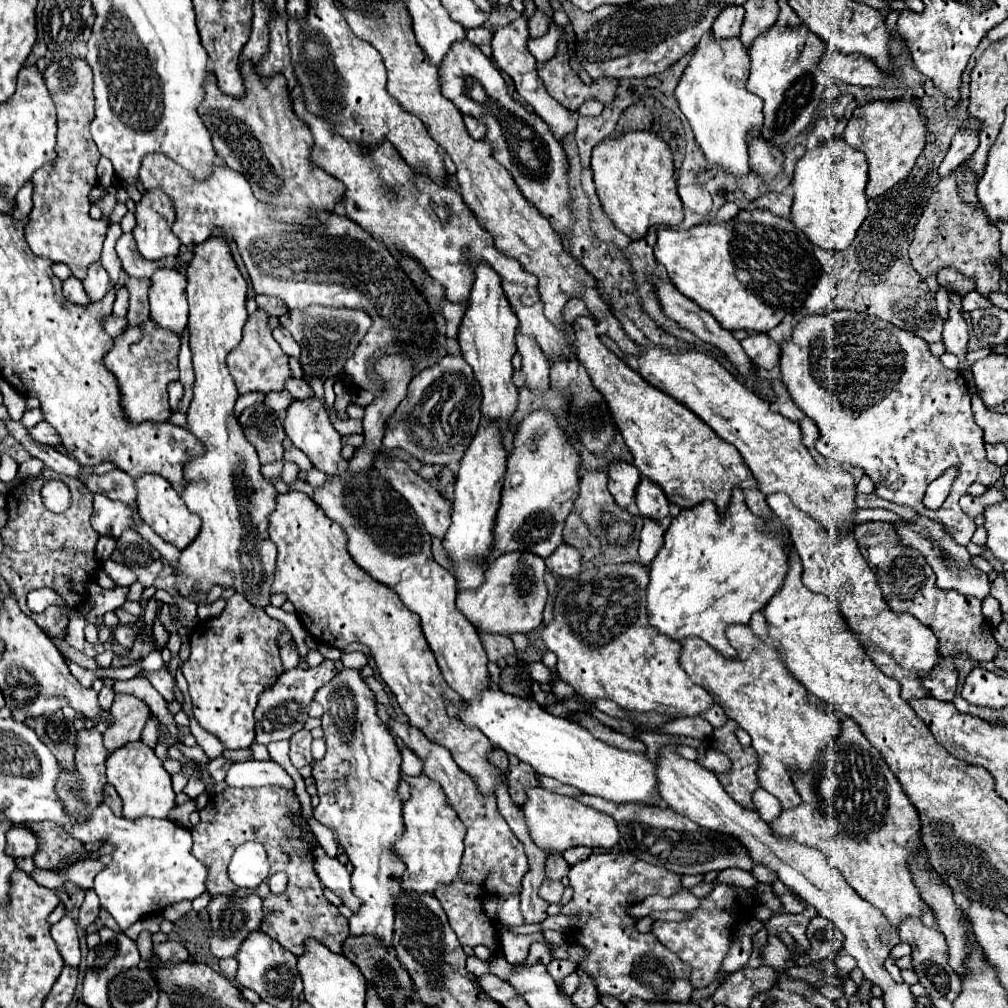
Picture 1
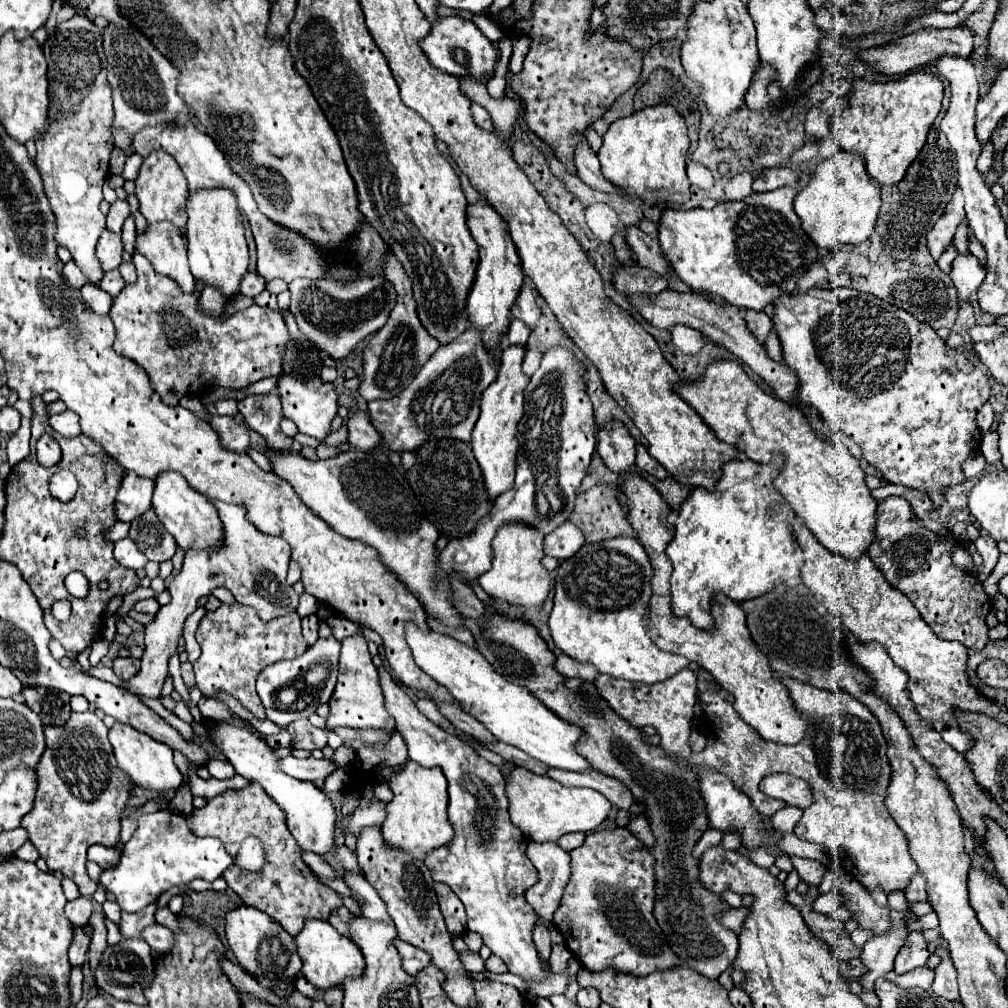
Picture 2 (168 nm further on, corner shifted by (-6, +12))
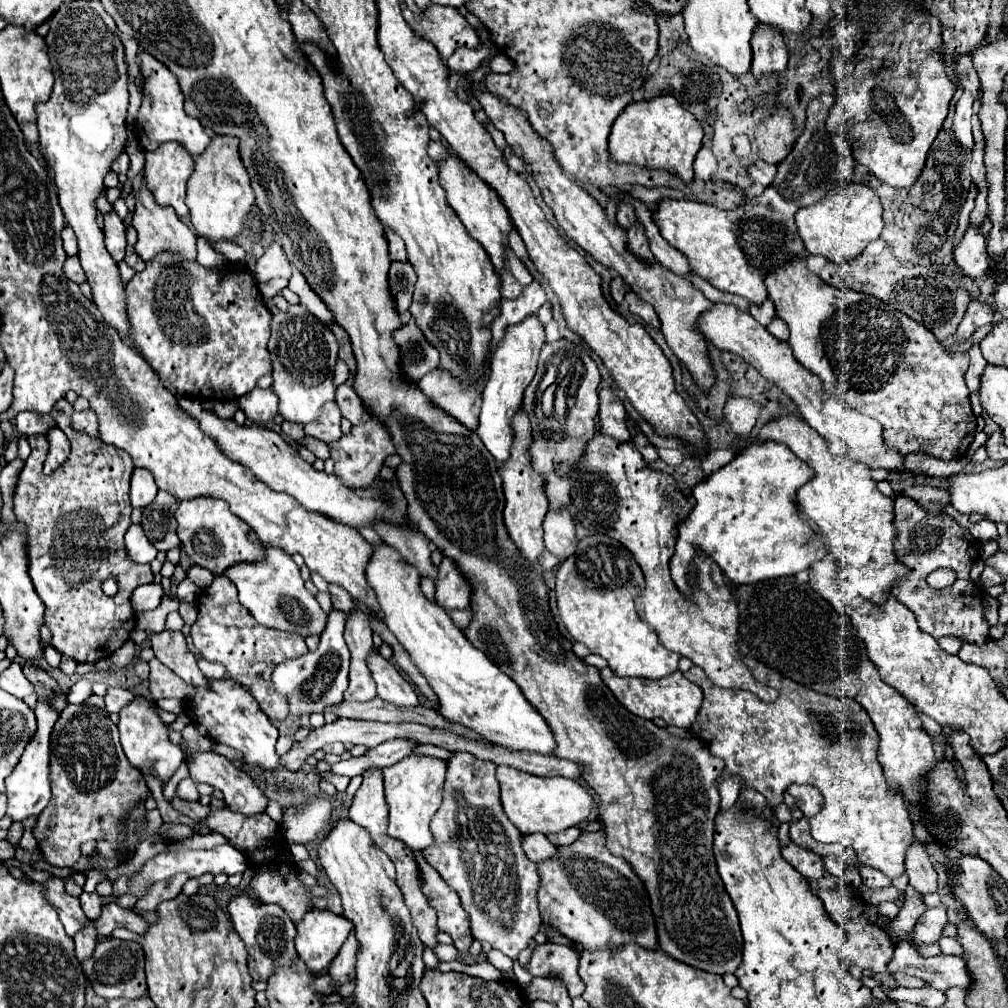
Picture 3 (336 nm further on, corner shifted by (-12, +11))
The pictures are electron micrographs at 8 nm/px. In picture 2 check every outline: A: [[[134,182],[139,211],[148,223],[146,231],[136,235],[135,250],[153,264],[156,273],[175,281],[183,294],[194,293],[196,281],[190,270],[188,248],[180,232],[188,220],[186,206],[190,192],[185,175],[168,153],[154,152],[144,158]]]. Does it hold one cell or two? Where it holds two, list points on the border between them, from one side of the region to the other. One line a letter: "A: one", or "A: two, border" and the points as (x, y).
A: two, border (148, 225), (168, 221), (179, 229)

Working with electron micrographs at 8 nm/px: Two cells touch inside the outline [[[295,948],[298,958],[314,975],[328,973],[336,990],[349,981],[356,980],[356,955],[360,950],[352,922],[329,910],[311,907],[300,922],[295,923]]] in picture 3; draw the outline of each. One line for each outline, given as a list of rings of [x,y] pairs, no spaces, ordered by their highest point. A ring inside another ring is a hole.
[[[311,907],[303,915],[300,922],[295,923],[295,929],[294,943],[298,958],[306,964],[308,970],[311,970],[314,975],[321,975],[328,971],[333,958],[339,954],[339,950],[347,941],[354,927],[352,922],[343,917],[342,914],[337,915],[329,910]]]
[[[355,931],[350,932],[347,941],[339,950],[339,954],[333,958],[327,971],[336,990],[346,982],[356,980],[356,955],[360,950],[360,944],[354,935]]]

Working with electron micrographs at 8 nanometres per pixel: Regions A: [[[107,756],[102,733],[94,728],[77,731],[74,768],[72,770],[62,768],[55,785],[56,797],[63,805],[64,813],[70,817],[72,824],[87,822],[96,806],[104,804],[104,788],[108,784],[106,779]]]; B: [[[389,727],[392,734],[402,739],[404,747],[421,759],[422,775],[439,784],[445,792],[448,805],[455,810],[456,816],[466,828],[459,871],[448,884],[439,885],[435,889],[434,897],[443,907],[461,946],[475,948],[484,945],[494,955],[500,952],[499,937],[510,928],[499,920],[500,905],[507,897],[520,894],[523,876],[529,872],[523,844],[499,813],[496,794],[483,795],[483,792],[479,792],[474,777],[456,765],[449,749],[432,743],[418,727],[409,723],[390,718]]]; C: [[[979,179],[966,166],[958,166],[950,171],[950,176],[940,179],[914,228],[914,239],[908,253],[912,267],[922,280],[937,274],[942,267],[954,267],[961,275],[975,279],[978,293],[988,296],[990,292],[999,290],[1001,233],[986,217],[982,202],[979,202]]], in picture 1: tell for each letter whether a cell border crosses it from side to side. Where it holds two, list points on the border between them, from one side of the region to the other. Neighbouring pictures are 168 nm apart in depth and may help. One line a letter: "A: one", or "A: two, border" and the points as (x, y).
A: one
B: one
C: two, border (950, 176), (955, 180), (955, 189), (958, 197), (969, 207), (984, 213)

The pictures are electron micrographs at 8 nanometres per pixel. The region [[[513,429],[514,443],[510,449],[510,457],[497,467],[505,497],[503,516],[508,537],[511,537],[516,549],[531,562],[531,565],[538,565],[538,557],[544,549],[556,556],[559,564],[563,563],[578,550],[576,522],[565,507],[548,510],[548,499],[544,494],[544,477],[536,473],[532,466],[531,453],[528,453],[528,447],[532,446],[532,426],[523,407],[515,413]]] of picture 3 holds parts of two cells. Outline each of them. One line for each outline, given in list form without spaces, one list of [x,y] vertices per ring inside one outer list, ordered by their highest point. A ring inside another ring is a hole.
[[[523,407],[515,413],[513,429],[514,443],[510,449],[510,457],[497,467],[505,497],[504,526],[507,527],[508,537],[511,537],[516,549],[531,565],[538,565],[538,557],[545,549],[542,525],[548,512],[548,499],[544,494],[544,477],[536,473],[532,466],[531,453],[528,453],[528,447],[532,446],[532,426]]]
[[[565,507],[548,510],[543,520],[545,549],[559,559],[559,564],[578,550],[575,524],[572,515]]]

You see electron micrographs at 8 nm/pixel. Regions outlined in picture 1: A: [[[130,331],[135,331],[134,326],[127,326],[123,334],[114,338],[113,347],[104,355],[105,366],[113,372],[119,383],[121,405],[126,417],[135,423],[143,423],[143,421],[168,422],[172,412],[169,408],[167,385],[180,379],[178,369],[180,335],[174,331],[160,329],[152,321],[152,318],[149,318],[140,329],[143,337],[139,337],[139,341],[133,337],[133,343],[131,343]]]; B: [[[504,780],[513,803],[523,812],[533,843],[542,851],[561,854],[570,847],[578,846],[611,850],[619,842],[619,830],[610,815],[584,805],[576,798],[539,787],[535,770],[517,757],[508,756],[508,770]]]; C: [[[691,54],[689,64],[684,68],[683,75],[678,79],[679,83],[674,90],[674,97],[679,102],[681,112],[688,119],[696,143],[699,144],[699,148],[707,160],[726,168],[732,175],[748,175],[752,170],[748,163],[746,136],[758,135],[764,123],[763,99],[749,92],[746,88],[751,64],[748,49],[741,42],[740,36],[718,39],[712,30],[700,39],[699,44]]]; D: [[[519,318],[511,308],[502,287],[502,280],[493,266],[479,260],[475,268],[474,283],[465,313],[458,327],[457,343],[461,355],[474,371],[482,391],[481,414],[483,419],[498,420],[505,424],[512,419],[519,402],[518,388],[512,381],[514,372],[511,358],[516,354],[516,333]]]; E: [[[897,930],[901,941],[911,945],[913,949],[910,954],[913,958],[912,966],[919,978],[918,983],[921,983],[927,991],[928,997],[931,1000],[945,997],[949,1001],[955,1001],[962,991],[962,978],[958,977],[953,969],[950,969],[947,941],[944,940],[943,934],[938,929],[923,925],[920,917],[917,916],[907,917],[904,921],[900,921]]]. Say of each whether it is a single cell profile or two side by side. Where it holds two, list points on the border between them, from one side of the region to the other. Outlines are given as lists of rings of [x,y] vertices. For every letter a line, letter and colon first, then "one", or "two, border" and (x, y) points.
A: one
B: two, border (537, 786), (530, 786), (525, 791), (526, 799), (520, 808)
C: one
D: one
E: one

